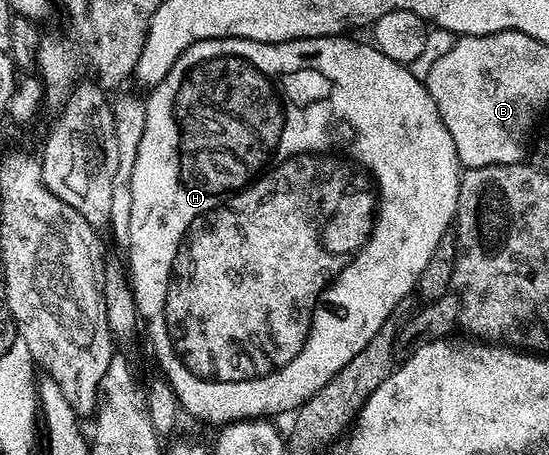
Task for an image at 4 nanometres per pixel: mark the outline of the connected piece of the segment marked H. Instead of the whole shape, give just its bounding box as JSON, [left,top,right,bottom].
[129,35,461,425]

